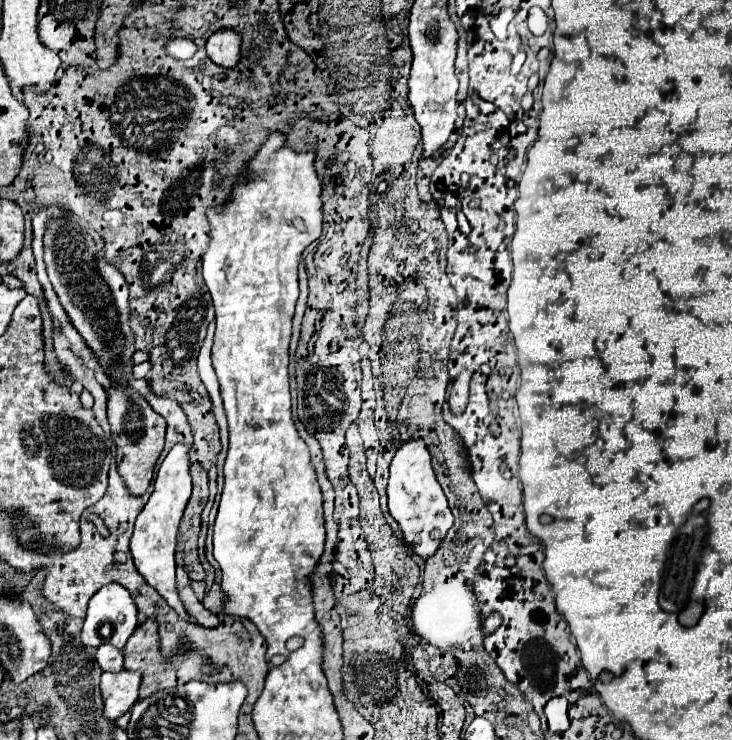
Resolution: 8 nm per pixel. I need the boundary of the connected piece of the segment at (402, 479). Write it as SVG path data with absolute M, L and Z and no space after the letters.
M421 440L405 442L397 450L391 462L387 498L389 498L389 514L397 520L405 544L409 544L413 552L423 560L433 556L439 550L439 544L445 540L449 528L453 526L453 514L447 506L443 488L435 478L431 466L431 454L427 452Z

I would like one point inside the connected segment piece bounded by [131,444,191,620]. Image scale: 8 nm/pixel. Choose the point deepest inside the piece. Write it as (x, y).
(153, 542)

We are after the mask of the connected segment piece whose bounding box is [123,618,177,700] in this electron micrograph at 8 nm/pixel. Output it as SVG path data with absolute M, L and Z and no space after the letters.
M153 618L139 624L133 636L129 636L123 648L123 656L125 656L125 670L137 670L143 674L141 688L139 688L139 700L159 690L175 686L177 682L175 670L159 654L157 622Z

